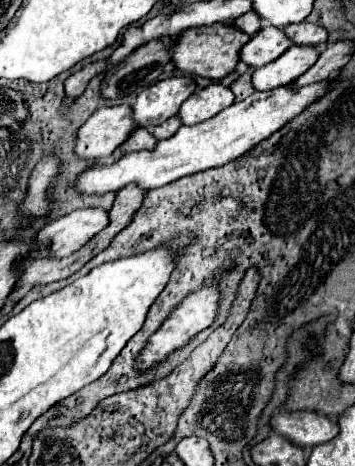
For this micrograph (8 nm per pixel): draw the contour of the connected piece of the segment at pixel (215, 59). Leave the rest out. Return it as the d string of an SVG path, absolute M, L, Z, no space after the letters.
M213 24L213 26L199 26L199 28L189 28L185 30L175 48L173 48L173 64L185 72L185 74L195 74L211 80L221 80L227 74L231 74L239 62L239 52L245 42L249 42L251 36L241 32L239 28L233 28L233 24Z

